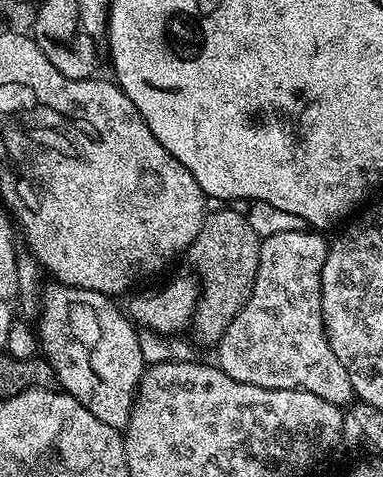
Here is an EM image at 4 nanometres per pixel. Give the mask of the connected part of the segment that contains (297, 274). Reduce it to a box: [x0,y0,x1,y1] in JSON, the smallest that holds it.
[216,230,355,407]

